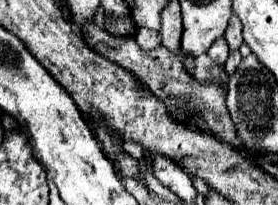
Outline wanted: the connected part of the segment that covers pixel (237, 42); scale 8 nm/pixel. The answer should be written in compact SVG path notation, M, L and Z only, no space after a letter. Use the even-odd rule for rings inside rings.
M234 16L228 24L228 30L224 34L228 46L230 46L230 52L236 52L242 44L244 44L244 38L242 38L242 24L240 24L240 18Z

